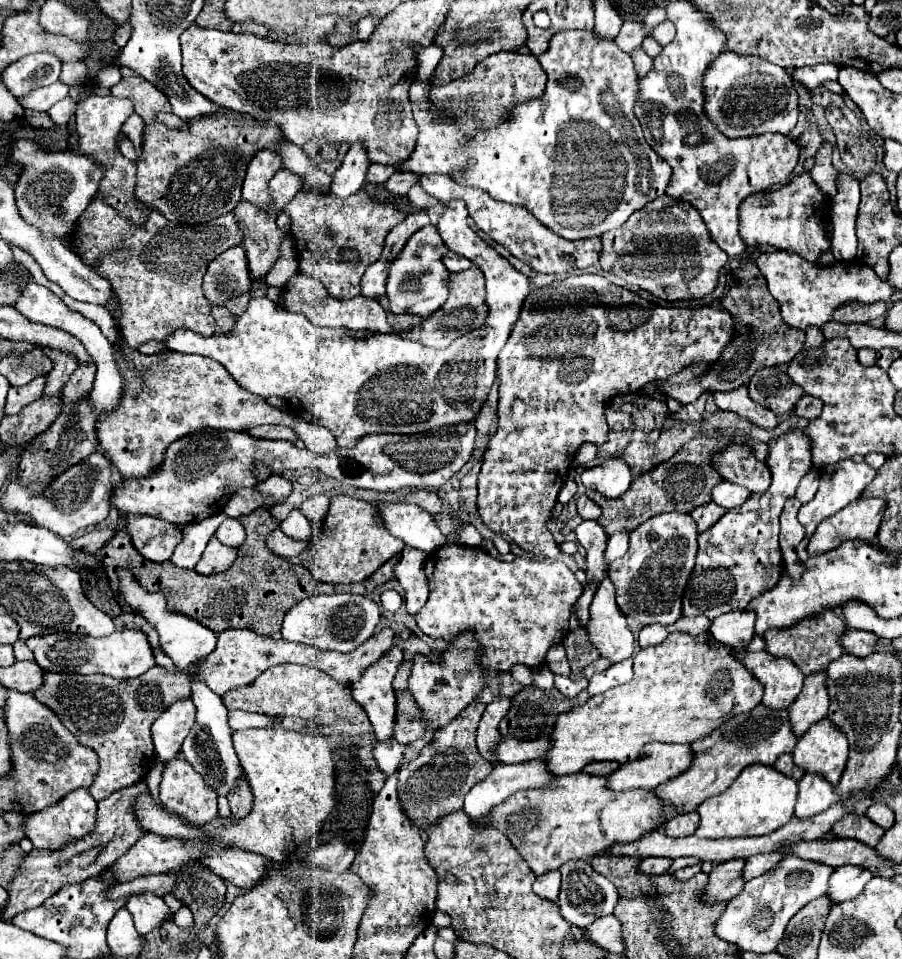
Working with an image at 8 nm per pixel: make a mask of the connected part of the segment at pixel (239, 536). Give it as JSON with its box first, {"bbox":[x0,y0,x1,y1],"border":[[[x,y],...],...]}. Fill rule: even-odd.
{"bbox":[216,518,246,548],"border":[[[226,518],[222,522],[222,526],[216,530],[216,538],[232,548],[240,548],[246,540],[246,532],[242,528],[242,524],[236,518]]]}

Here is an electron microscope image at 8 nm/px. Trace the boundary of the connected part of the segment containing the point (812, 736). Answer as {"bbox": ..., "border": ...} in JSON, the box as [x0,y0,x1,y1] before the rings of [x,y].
{"bbox":[794,718,848,786],"border":[[[828,718],[814,724],[796,744],[794,762],[806,774],[818,774],[832,786],[838,784],[848,758],[848,742],[842,732],[834,732]]]}

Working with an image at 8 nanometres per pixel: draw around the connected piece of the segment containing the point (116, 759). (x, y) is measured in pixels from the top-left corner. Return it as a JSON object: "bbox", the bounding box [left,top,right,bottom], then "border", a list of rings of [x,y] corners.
{"bbox":[34,666,190,802],"border":[[[160,666],[150,668],[138,678],[116,680],[108,676],[82,676],[82,674],[54,674],[46,672],[44,688],[34,696],[52,708],[66,728],[84,746],[90,746],[100,758],[100,770],[90,786],[96,802],[108,798],[118,788],[126,788],[142,780],[154,766],[154,744],[150,726],[154,720],[180,696],[190,698],[190,684],[184,672],[168,672]]]}

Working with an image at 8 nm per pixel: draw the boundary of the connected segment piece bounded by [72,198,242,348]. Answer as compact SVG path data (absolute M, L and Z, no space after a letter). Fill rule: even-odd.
M94 198L74 226L76 254L98 274L110 280L120 302L118 320L122 338L130 348L148 340L166 340L178 328L190 328L202 336L216 330L208 300L202 292L202 276L208 264L224 250L242 244L236 214L224 214L212 222L186 226L166 220L158 210L144 206L150 216L144 226L124 220L104 200Z

